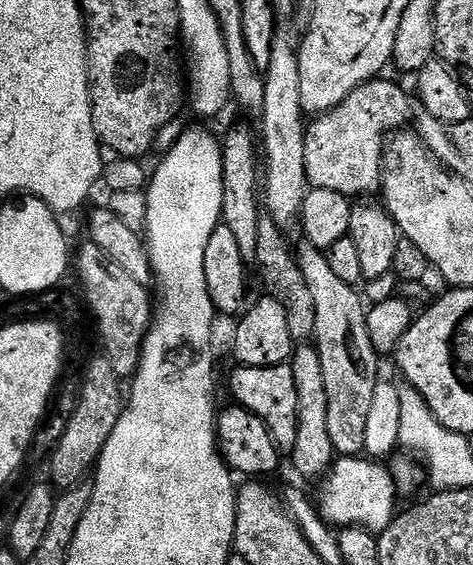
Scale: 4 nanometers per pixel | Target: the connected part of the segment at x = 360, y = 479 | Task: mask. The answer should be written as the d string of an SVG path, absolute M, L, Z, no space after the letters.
M342 456L321 479L322 491L316 497L318 513L331 527L361 526L379 536L396 515L396 491L389 469L381 461L366 456Z

